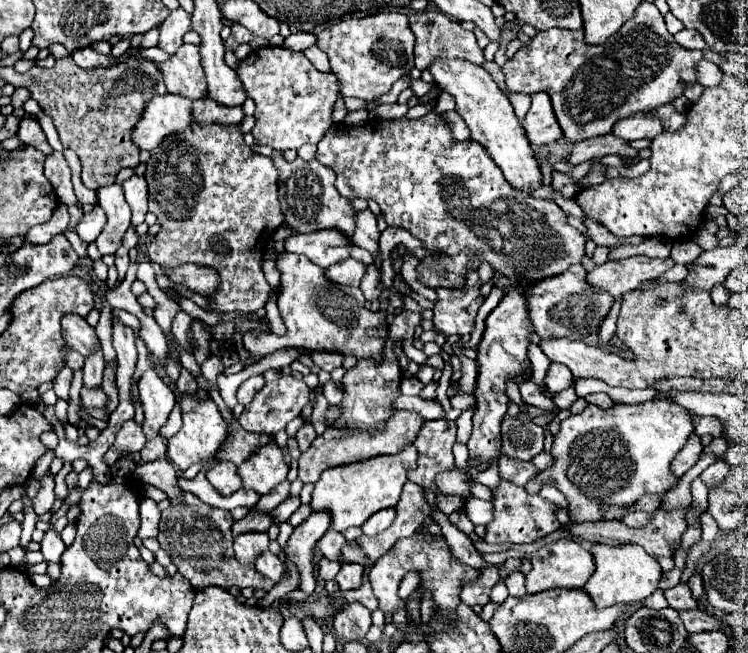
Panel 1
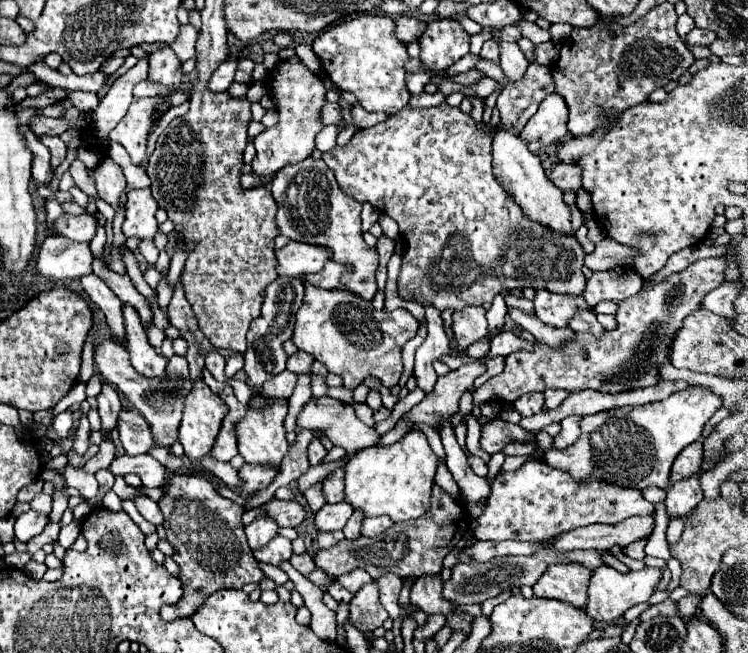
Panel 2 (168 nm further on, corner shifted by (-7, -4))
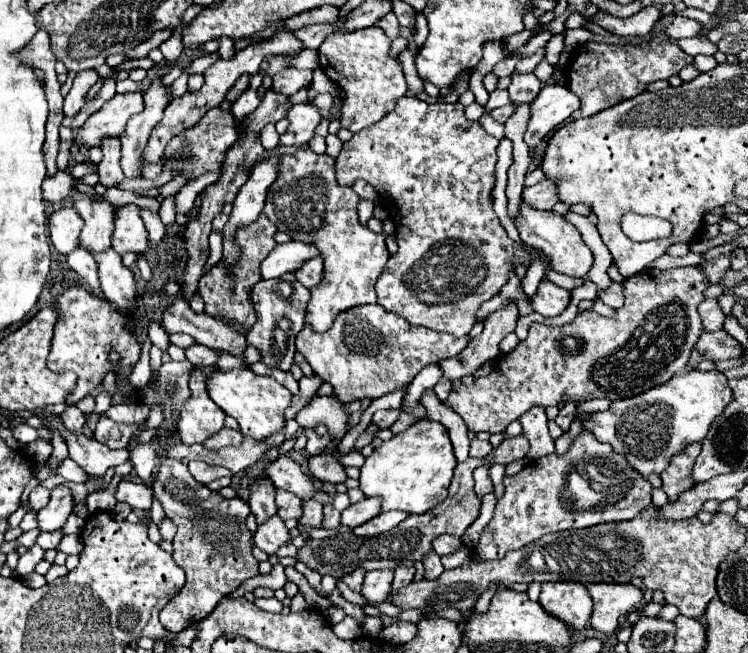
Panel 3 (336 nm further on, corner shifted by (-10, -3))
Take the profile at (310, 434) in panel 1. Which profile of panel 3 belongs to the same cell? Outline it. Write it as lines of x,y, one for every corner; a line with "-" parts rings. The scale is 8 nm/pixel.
328,453
322,455
312,455
308,459
308,469
310,475
318,481
328,481
328,483
344,483
346,473
342,469
342,465

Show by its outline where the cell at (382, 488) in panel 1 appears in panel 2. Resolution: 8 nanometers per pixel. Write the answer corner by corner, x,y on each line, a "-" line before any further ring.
411,430
391,446
373,446
355,454
345,466
345,496
353,508
361,508
365,516
389,516
393,522
415,520
431,506
431,488
437,474
437,454
431,450
421,430

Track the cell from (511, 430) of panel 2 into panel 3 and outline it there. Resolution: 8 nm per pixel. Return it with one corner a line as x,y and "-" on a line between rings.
474,439
470,443
470,457
486,457
490,453
492,445
490,441
480,441
480,439

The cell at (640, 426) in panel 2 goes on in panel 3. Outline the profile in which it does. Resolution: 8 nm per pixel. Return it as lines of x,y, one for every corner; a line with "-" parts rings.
690,371
690,373
680,373
674,379
670,379
666,385
660,385
656,389
650,389
646,393
640,393
638,397
628,397
614,401
608,411
596,411
588,413
588,419
582,423
584,431
594,433
598,441
612,445
616,453
622,453
628,461
628,465
642,473
644,477
656,473
662,475
666,467
670,465
670,459
686,449
686,445
702,441
712,425
712,421
722,415
724,407
732,401
732,389
728,387
728,379
720,371

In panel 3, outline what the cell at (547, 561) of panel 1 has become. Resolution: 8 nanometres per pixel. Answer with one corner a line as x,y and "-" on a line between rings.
578,581
542,583
540,605
548,613
554,613
558,619
572,625
574,631
584,629
592,613
592,597
586,585

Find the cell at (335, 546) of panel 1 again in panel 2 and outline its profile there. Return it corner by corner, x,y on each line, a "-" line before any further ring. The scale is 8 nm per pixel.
335,530
335,532
319,532
319,546
321,548
327,548
333,542
341,540
341,538
343,538
343,532
341,530

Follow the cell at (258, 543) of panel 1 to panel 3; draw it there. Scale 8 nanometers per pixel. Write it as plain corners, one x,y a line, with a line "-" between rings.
254,479
248,505
250,505
252,513
256,515
256,523
258,525
262,521
266,521
266,517
274,517
276,515
274,485
268,479

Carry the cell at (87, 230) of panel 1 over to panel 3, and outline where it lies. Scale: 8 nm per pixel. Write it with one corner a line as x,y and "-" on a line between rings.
60,207
50,215
48,221
50,227
50,239
52,245
60,253
70,253
78,245
78,235
82,231
82,217
78,217
78,211
74,207

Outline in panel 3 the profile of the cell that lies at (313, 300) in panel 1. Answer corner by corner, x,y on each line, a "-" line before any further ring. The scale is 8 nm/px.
358,305
354,309
348,309
346,313
338,313
332,329
326,333
314,333
310,325
304,325
304,329
296,337
296,349
308,359
314,373
334,387
338,399
350,403
364,397
376,399
408,385
422,367
458,355
468,345
468,339
470,337
454,339
448,333
438,333
432,329
422,329
420,325
410,325
404,317
398,317
398,313
382,309
382,305

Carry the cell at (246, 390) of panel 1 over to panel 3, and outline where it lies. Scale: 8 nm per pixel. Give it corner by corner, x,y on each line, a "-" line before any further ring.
286,273
278,279
262,279
252,287
252,303
258,319
248,329
246,341
248,345
254,345
260,351
262,363
266,367
290,371
292,355
296,353
294,339
304,327
308,301
310,301
310,289
306,289
304,285
298,285
294,273

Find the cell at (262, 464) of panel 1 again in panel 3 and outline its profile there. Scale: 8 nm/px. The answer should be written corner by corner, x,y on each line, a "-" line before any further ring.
220,369
208,379
208,395
210,399
230,417
234,417
240,425
240,433
248,439
268,439
282,431
284,427
284,411
290,407
292,393
274,381
272,377
254,375
250,369
234,369
222,373

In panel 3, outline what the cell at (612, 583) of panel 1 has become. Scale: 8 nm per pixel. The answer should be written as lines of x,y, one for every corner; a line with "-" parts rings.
614,583
588,585
588,591
594,599
590,625
602,633
612,633
618,627
618,619
644,599
644,591
632,583
630,585
614,585

